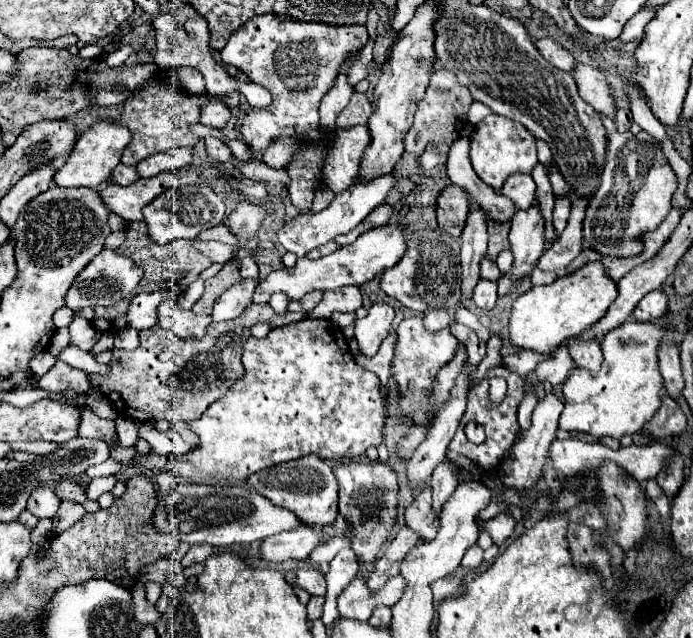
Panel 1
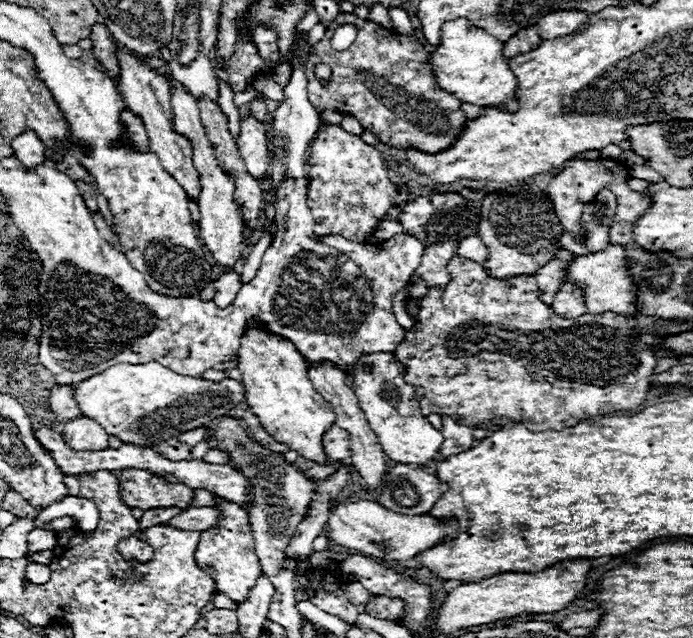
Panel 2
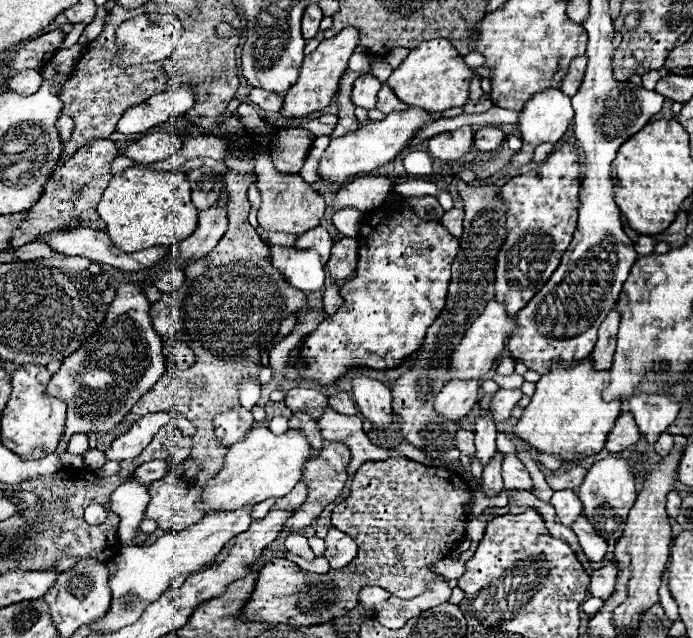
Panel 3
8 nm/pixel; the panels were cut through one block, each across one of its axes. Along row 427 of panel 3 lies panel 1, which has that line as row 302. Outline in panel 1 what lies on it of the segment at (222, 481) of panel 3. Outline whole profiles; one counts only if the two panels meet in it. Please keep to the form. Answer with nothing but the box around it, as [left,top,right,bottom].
[254,224,406,304]

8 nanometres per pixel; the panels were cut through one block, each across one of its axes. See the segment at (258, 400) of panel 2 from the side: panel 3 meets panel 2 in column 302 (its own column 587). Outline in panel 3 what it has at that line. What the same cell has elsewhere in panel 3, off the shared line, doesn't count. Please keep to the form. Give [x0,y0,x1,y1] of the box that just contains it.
[512,358,620,462]

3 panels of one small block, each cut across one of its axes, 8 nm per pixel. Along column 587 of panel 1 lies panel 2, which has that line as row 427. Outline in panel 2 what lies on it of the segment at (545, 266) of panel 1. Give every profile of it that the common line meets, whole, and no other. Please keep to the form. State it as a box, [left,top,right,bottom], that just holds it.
[178,426,206,446]

